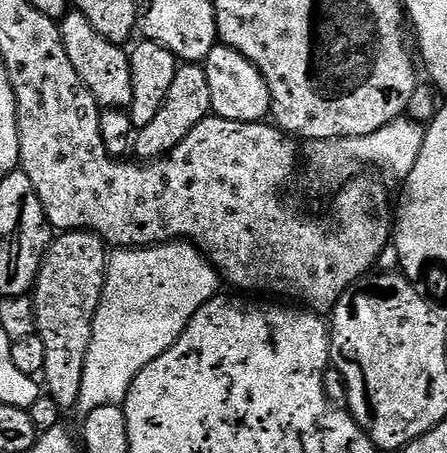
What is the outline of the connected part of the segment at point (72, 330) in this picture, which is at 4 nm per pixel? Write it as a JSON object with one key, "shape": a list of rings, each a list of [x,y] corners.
{"shape":[[[65,231],[61,237],[50,244],[41,270],[37,276],[37,284],[31,290],[33,297],[33,313],[37,316],[36,336],[43,339],[43,348],[47,350],[47,363],[43,374],[43,385],[48,396],[55,399],[55,403],[62,410],[74,408],[83,387],[83,367],[87,363],[87,351],[91,347],[93,334],[93,320],[105,290],[105,270],[107,268],[107,242],[98,233],[84,231]]]}

